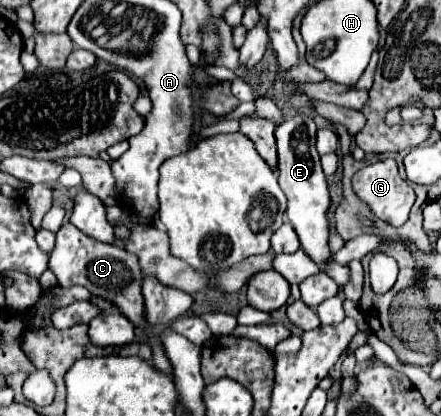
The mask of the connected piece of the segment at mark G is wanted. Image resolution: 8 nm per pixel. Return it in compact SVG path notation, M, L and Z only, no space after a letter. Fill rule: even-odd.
M392 158L379 160L374 164L371 163L367 167L363 167L361 171L357 171L353 175L353 191L371 209L371 213L377 219L381 219L381 221L385 221L393 227L401 227L407 221L409 211L415 203L413 189L407 185L407 181L401 179L397 163Z

